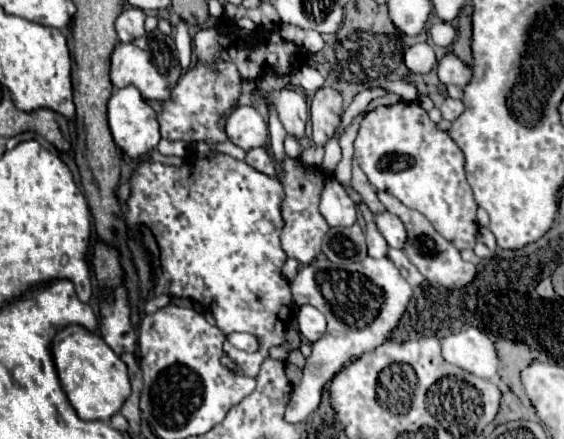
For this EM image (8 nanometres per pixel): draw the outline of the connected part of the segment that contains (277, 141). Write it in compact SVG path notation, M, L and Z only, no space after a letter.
M270 104L270 122L268 122L268 128L270 128L270 140L272 140L272 150L274 150L274 158L278 160L278 164L282 164L286 160L286 154L284 154L284 138L286 138L286 132L274 112L274 106Z

